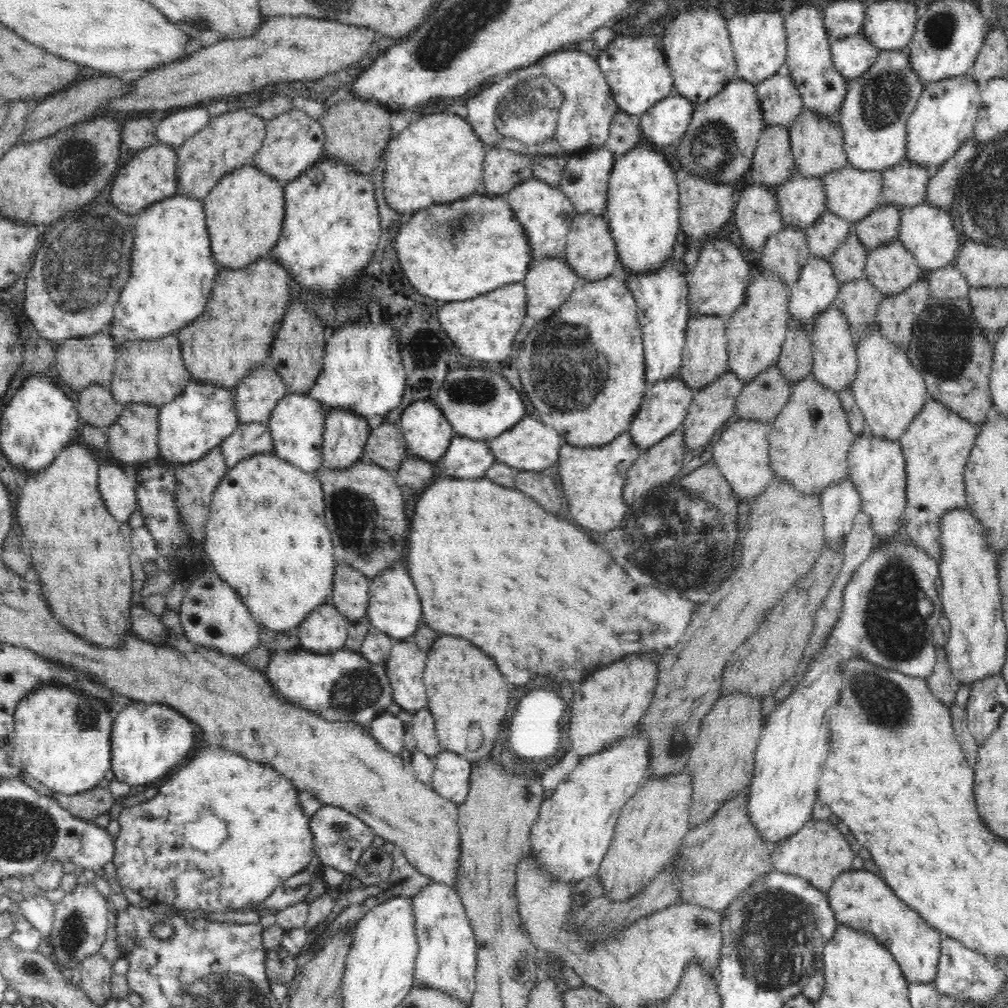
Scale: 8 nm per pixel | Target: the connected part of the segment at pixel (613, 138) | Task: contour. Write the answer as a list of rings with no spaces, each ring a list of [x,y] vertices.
[[[618,109],[612,117],[606,147],[612,150],[616,157],[628,154],[640,139],[643,139],[640,128],[640,115],[628,114]]]

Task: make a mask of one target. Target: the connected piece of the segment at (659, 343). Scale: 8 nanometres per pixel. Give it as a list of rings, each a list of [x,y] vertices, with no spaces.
[[[670,257],[660,268],[645,273],[628,273],[625,285],[637,304],[637,317],[642,329],[648,384],[678,378],[681,372],[685,332],[690,319],[688,283],[685,263]]]

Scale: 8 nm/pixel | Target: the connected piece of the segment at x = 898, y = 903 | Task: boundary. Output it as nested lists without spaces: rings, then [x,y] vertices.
[[[864,869],[844,872],[826,893],[836,921],[868,933],[884,945],[894,955],[909,984],[933,983],[938,973],[942,934],[907,906],[879,875]]]

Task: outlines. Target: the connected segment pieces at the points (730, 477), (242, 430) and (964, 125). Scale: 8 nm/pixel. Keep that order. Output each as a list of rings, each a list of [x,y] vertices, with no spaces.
[[[739,420],[726,428],[720,434],[719,440],[713,446],[713,458],[722,476],[730,483],[732,491],[742,498],[752,498],[764,492],[770,480],[776,476],[769,459],[769,434],[771,424],[766,422],[753,422],[752,420]]]
[[[239,424],[232,435],[219,444],[228,468],[247,456],[274,452],[274,441],[267,424]]]
[[[968,74],[925,85],[922,96],[906,120],[906,160],[933,173],[944,161],[954,157],[963,142],[973,136],[974,122],[981,108],[981,89]]]

